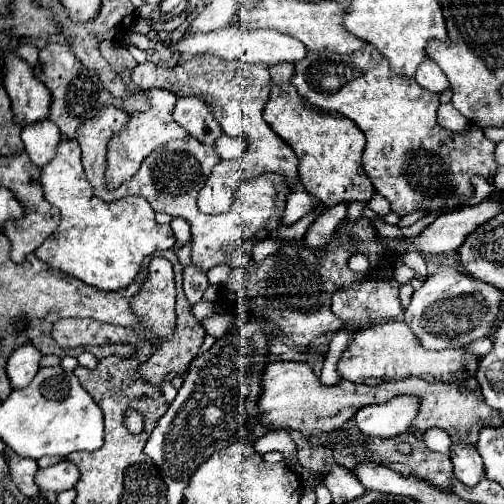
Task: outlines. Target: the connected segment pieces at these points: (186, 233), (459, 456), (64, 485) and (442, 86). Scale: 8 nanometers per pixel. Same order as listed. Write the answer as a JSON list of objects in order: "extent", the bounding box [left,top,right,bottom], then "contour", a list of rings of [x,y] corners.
[{"extent":[171,219,191,249],"contour":[[[173,219],[171,221],[171,229],[173,229],[173,235],[175,235],[175,247],[181,249],[183,245],[187,245],[191,241],[191,227],[185,219]]]},{"extent":[451,443,485,487],"contour":[[[451,443],[451,463],[453,463],[453,471],[455,471],[455,477],[467,485],[467,487],[475,487],[485,471],[483,471],[483,461],[481,461],[481,455],[477,453],[475,445],[453,445]]]},{"extent":[33,459,79,493],"contour":[[[65,459],[61,463],[57,463],[57,465],[39,469],[35,473],[33,481],[37,481],[37,487],[43,493],[61,493],[61,491],[73,489],[75,483],[77,483],[77,479],[79,479],[77,467],[71,461]]]},{"extent":[415,59,451,95],"contour":[[[425,59],[425,61],[419,65],[419,69],[417,69],[417,73],[415,73],[415,81],[417,81],[423,89],[429,89],[431,93],[437,93],[437,95],[441,95],[445,89],[451,87],[449,79],[447,79],[445,73],[435,65],[433,59]]]}]

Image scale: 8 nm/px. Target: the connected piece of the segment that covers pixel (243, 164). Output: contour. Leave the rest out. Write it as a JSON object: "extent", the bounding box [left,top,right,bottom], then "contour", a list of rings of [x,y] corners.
{"extent":[131,55,299,213],"contour":[[[199,55],[195,59],[189,59],[173,69],[163,69],[153,63],[139,63],[133,73],[131,73],[133,83],[147,91],[153,87],[167,89],[175,93],[177,97],[199,97],[203,99],[217,123],[221,125],[223,133],[231,137],[243,137],[249,141],[249,151],[241,155],[239,159],[233,161],[219,161],[213,167],[213,173],[205,187],[199,193],[199,209],[203,213],[225,213],[229,211],[229,205],[233,203],[233,189],[243,177],[259,177],[263,173],[279,173],[285,177],[289,192],[295,191],[299,183],[299,173],[297,173],[297,155],[293,149],[277,135],[271,131],[271,127],[263,121],[263,107],[269,97],[269,69],[265,65],[249,65],[241,61],[225,61],[215,55]]]}

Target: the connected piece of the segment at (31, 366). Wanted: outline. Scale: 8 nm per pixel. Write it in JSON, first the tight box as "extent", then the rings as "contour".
{"extent":[7,345,41,389],"contour":[[[23,345],[15,349],[7,363],[7,375],[11,379],[11,387],[13,389],[27,387],[33,381],[35,373],[39,371],[39,361],[41,353],[33,345]]]}

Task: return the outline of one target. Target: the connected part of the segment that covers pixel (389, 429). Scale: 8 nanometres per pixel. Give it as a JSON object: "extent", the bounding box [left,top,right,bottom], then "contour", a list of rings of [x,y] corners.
{"extent":[355,395,419,437],"contour":[[[399,395],[387,403],[367,405],[359,409],[355,421],[359,429],[369,437],[397,437],[409,431],[409,425],[419,413],[419,407],[419,397]]]}

